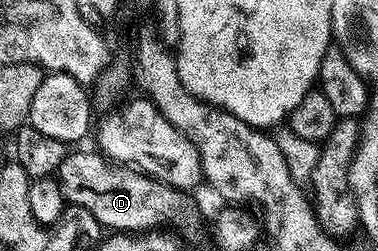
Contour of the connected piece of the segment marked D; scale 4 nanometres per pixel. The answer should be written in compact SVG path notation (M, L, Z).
M69 152L60 165L58 180L65 202L90 209L93 219L105 230L156 231L168 227L164 225L173 225L180 234L196 233L200 229L200 209L191 192L166 185L131 165L109 161L99 152Z

